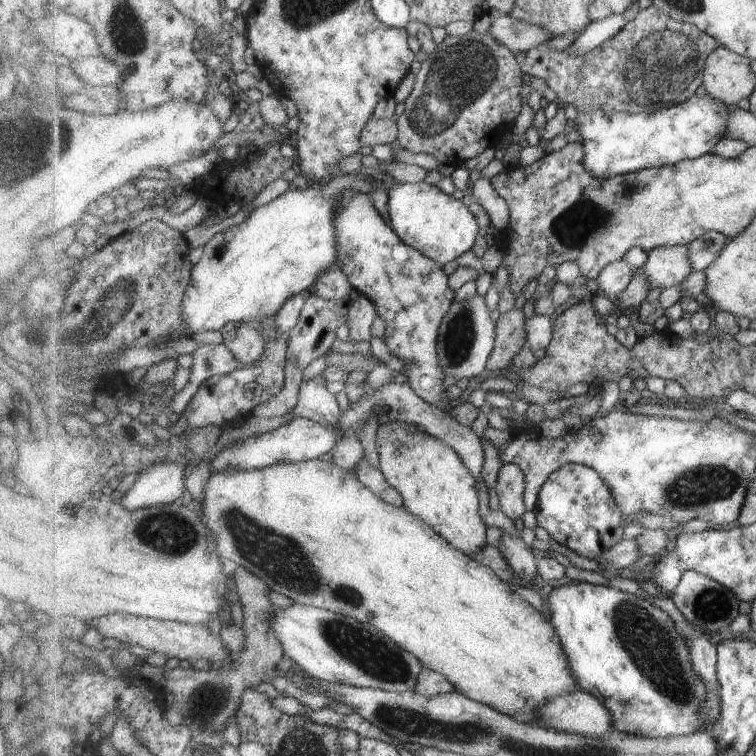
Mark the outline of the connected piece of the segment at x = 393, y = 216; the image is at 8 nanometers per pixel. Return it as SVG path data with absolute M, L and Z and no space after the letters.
M425 181L397 183L388 191L388 195L387 215L394 230L404 242L423 251L431 259L445 265L474 248L480 234L480 224L461 200L444 194L440 188Z

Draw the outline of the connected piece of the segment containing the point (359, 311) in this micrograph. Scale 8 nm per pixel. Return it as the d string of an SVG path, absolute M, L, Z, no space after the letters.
M364 294L352 306L348 315L350 328L349 342L372 342L372 326L374 320L380 316L377 304Z

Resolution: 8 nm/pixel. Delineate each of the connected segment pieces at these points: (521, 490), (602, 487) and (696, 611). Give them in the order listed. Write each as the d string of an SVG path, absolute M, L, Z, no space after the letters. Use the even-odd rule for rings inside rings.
M504 464L497 478L500 509L512 520L520 520L528 512L526 492L527 476L517 464Z
M578 463L563 466L546 481L540 500L538 524L558 543L586 558L597 560L606 549L624 538L624 528L629 521L618 506L611 486L592 467Z
M696 571L684 574L683 581L670 597L693 628L706 634L727 631L728 626L740 616L742 600L739 596L731 588Z

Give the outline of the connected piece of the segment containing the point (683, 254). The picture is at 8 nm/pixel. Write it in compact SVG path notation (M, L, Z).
M691 246L658 247L648 253L647 263L635 270L649 275L655 293L681 287L696 270L691 261Z

